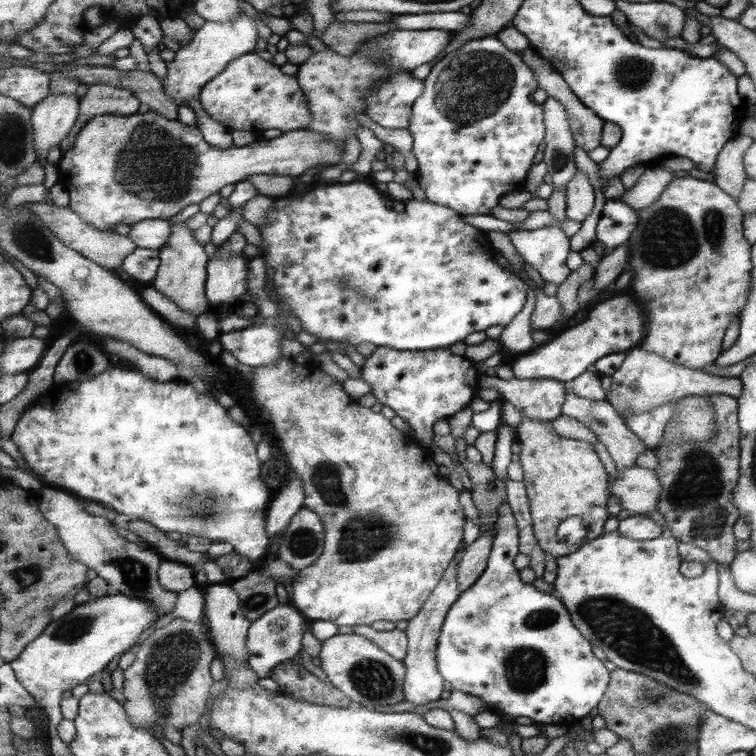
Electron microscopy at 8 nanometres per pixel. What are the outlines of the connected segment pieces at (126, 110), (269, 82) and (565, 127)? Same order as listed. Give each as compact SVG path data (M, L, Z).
M92 85L80 99L78 123L68 133L68 138L60 148L63 154L76 142L76 137L88 121L96 115L134 115L138 112L141 101L136 99L130 89L120 89L112 85Z
M249 53L228 64L225 71L210 80L210 83L204 87L199 101L208 116L220 122L222 126L226 126L230 131L250 130L257 135L270 130L270 128L276 128L285 133L306 128L307 124L311 123L311 100L307 94L304 94L303 86L300 86L298 78L283 74L281 68L276 68L274 64L258 58L256 53Z
M551 97L544 102L544 124L546 138L543 162L548 167L554 188L564 189L577 172L574 156L577 145L570 130L566 108Z

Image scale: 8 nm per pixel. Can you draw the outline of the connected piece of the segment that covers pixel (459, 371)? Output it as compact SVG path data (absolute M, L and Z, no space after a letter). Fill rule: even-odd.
M377 347L361 367L361 378L371 387L380 404L390 406L414 430L412 436L430 449L435 436L434 424L468 408L478 390L478 370L464 355L450 354L449 349L401 351Z

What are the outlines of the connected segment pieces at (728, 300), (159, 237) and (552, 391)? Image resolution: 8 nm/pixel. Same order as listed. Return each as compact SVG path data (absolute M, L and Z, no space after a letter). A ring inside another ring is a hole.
M675 177L664 190L661 190L658 198L651 205L637 211L637 223L634 230L631 230L626 245L631 252L628 266L634 273L631 280L633 297L638 300L638 305L643 306L646 311L646 336L640 342L640 347L647 349L648 352L659 353L669 361L675 361L676 364L684 365L692 370L702 369L706 364L714 363L719 358L723 352L722 338L732 320L735 318L741 320L741 314L748 305L748 297L751 294L753 283L754 265L751 263L751 244L743 233L743 217L744 214L737 199L722 191L715 182L695 177Z
M141 220L131 224L129 236L141 249L160 251L170 238L171 225L169 220Z
M482 374L480 386L498 390L503 402L510 402L518 412L532 420L558 419L566 402L566 384L560 380L520 380L516 377L504 380L497 375L491 377Z

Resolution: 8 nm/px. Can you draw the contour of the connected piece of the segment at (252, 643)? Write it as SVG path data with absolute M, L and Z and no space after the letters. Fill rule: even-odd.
M288 603L279 604L276 608L265 612L258 620L251 622L247 630L247 648L251 652L251 658L248 661L250 668L256 671L259 678L268 677L270 670L278 663L294 659L301 652L304 624L309 626L310 620Z

